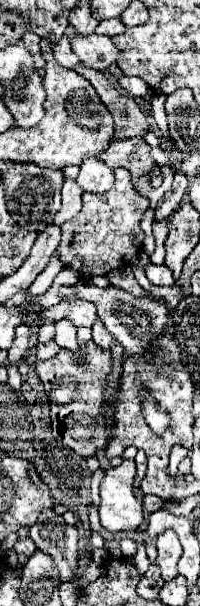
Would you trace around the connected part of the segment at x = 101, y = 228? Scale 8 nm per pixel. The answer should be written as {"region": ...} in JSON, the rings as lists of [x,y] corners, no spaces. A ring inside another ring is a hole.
{"region":[[[124,167],[114,169],[116,183],[114,189],[102,195],[84,193],[82,211],[68,223],[62,225],[62,241],[58,245],[58,255],[68,269],[80,273],[80,277],[90,279],[96,275],[106,275],[114,269],[130,267],[132,259],[142,251],[144,233],[140,229],[140,219],[149,208],[149,200],[138,195],[130,181],[130,171]]]}

